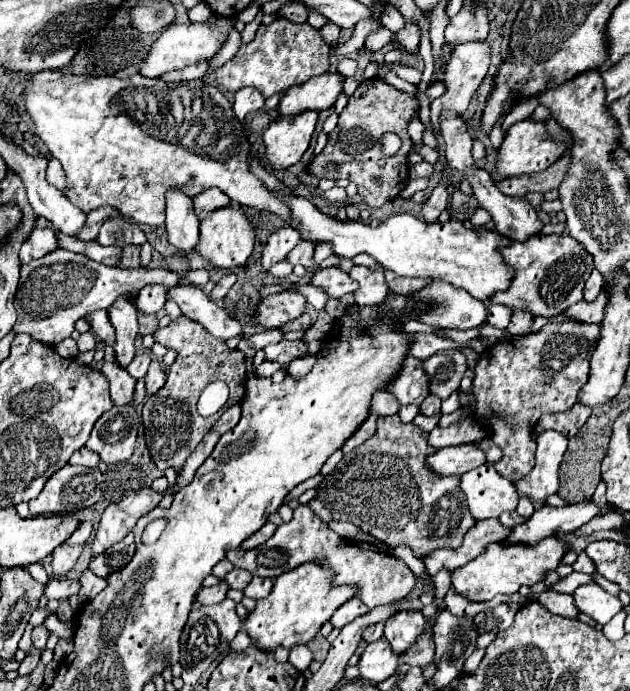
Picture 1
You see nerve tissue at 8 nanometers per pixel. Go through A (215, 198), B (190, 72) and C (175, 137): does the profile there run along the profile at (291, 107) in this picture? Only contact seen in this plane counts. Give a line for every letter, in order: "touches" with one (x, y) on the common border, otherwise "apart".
A: apart
B: apart
C: apart

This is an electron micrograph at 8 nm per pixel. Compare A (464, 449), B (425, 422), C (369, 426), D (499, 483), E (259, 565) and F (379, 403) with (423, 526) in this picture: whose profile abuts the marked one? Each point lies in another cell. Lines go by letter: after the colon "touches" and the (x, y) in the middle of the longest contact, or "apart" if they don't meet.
A: touches (436, 472)
B: touches (419, 427)
C: touches (365, 440)
D: touches (465, 499)
E: touches (316, 514)
F: touches (389, 415)

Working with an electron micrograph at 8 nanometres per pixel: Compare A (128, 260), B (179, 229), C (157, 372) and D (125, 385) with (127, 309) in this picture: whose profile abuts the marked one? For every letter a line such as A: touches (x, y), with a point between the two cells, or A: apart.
A: apart
B: apart
C: apart
D: touches (114, 360)

